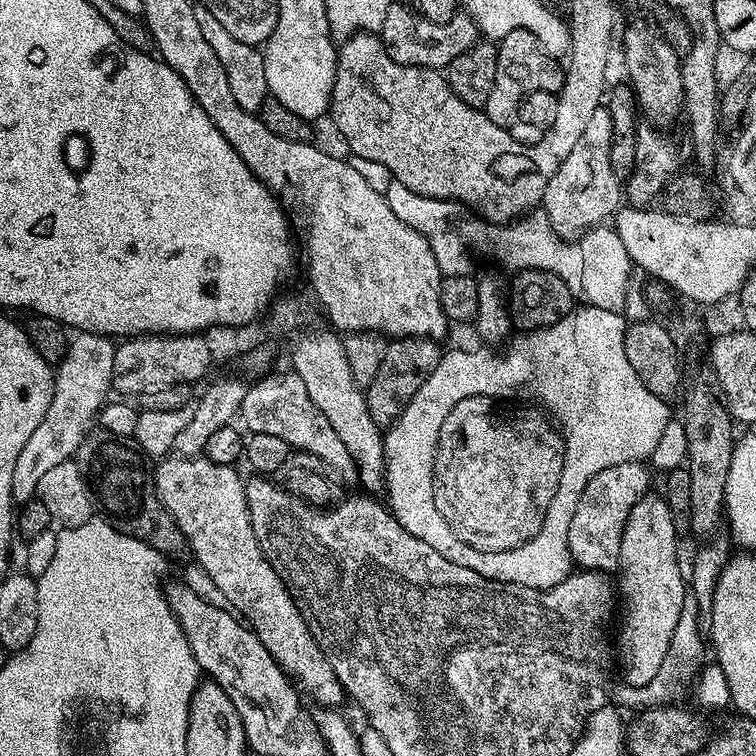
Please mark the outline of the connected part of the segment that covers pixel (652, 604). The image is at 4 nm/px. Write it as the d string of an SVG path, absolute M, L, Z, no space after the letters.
M649 494L643 496L630 510L630 518L622 534L620 547L620 567L618 577L618 596L625 600L624 617L619 617L620 637L614 640L614 660L618 665L618 676L623 683L630 686L645 686L653 680L654 674L663 668L666 650L678 625L678 616L682 611L683 598L686 593L686 577L681 568L682 558L676 553L678 537L674 522L670 518L670 506L666 506L663 495Z

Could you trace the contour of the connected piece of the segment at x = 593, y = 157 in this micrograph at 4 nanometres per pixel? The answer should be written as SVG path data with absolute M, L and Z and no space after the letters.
M607 107L594 110L594 118L586 126L582 138L574 145L574 150L566 154L562 166L544 191L542 211L547 214L550 226L562 238L579 238L590 228L605 223L622 204L622 181L614 174L610 166L610 142L612 127Z

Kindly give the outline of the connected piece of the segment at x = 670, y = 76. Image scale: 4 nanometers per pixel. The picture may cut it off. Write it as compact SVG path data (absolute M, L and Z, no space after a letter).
M642 18L633 19L622 38L624 64L629 76L637 107L643 114L652 118L660 126L672 123L683 113L684 87L682 86L681 57L666 42L663 33L649 21Z

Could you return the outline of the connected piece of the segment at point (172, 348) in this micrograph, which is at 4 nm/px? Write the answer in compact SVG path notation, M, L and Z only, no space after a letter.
M203 335L134 336L116 344L112 388L120 391L121 397L139 398L142 394L150 394L150 390L166 390L166 386L195 385L196 380L202 379L207 374L208 367L212 368L213 364Z

